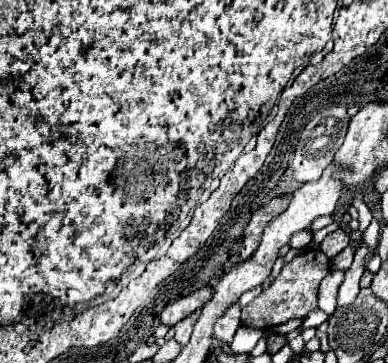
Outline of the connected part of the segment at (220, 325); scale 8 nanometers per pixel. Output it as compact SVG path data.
M235 303L233 307L227 309L227 315L223 315L223 317L217 321L217 325L215 325L215 337L217 337L217 339L221 339L223 343L231 343L237 327L241 325L239 313L241 313L239 303Z

